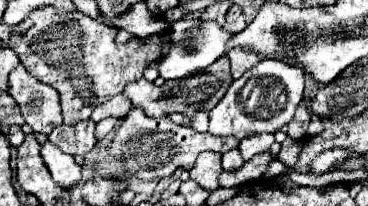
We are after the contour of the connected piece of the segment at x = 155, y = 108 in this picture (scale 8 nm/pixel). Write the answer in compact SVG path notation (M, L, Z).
M223 55L209 69L205 69L205 73L195 73L195 75L183 77L183 85L179 81L165 81L165 85L157 87L155 83L141 77L137 81L131 81L125 87L123 93L127 97L131 97L135 107L143 107L143 111L147 115L157 117L157 119L167 117L171 113L181 113L181 115L187 115L187 117L191 117L195 113L191 117L191 127L197 129L197 131L207 131L207 123L209 123L209 113L207 111L211 111L219 103L219 99L223 99L231 81L233 81L233 77L231 77L231 71L229 71L229 59Z

